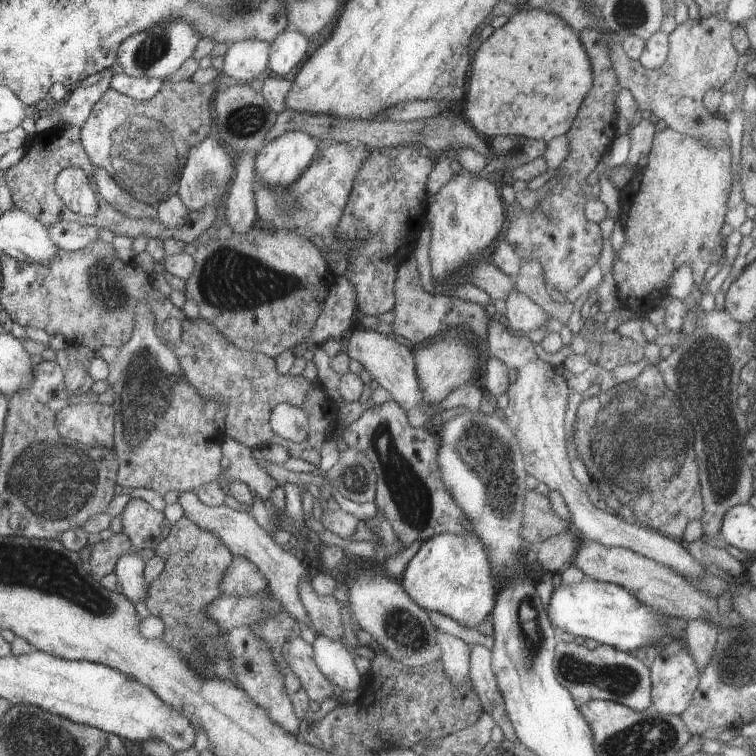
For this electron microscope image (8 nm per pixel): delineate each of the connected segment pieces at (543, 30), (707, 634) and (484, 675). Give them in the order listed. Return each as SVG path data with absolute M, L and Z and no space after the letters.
M534 8L517 10L507 23L494 29L490 37L482 41L474 54L470 90L466 90L466 102L462 102L457 110L476 132L488 139L498 135L518 135L552 141L569 132L593 89L595 76L588 55L582 48L581 40L574 34L574 28L560 15Z
M688 620L684 641L700 670L704 670L706 664L712 660L718 634L719 627L712 626L706 620Z
M472 645L470 651L470 681L478 694L484 713L490 714L508 742L516 744L517 736L507 717L502 694L492 670L492 651L482 645Z

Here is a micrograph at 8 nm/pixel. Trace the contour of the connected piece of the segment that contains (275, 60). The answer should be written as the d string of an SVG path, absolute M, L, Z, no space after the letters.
M284 30L271 42L268 73L276 76L290 74L308 56L310 42L305 34Z

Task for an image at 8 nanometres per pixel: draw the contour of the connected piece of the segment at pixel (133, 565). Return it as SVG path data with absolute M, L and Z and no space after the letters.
M132 551L121 558L115 570L119 591L134 603L145 602L148 584L144 578L144 558L139 551Z

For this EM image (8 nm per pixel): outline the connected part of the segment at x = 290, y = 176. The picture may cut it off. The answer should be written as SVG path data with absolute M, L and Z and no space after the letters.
M292 130L256 152L255 172L266 186L292 186L310 165L318 150L314 137Z

